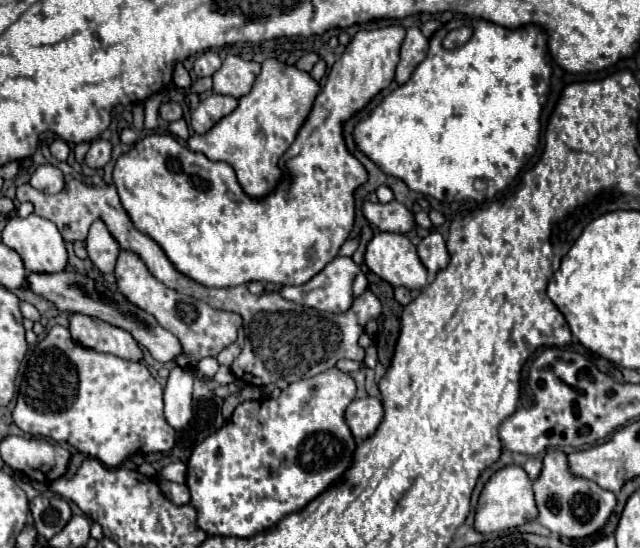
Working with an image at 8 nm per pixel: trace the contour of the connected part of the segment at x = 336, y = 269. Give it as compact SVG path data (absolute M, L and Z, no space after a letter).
M338 255L308 283L298 287L282 287L280 295L304 307L314 307L328 313L346 313L352 303L352 283L360 267L350 259Z

